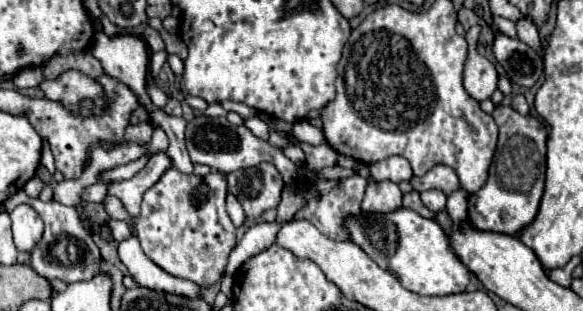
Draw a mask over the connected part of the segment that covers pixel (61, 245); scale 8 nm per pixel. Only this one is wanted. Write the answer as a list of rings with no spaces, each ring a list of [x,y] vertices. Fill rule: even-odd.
[[[31,199],[31,205],[37,209],[37,213],[41,215],[41,219],[45,221],[43,237],[33,247],[33,251],[29,253],[31,267],[41,277],[45,277],[47,281],[61,279],[65,283],[75,283],[75,281],[87,281],[87,279],[91,279],[99,271],[101,253],[99,253],[97,245],[93,243],[91,233],[87,233],[85,227],[81,225],[75,207],[67,207],[67,205],[61,205],[57,201],[43,203],[39,199]]]

